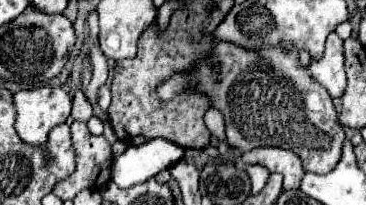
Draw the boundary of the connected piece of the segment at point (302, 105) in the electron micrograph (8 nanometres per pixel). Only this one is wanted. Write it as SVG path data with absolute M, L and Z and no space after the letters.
M218 43L214 63L218 65L218 73L202 65L194 77L170 77L170 81L160 83L156 89L158 97L170 101L178 93L184 93L186 85L198 85L202 93L210 93L210 107L222 111L228 145L240 151L262 145L290 149L310 173L330 173L338 165L346 139L344 127L338 123L328 91L298 65L298 51L266 49L256 53L232 43Z

